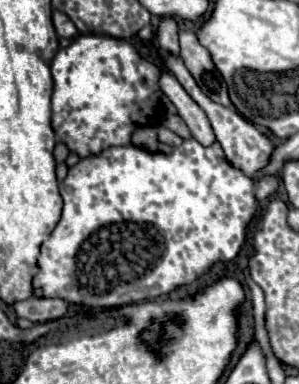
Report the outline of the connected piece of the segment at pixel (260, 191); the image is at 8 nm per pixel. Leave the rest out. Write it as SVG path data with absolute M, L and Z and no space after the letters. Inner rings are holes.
M266 176L258 182L258 188L256 188L256 200L264 200L266 196L270 196L274 190L278 188L278 176Z

